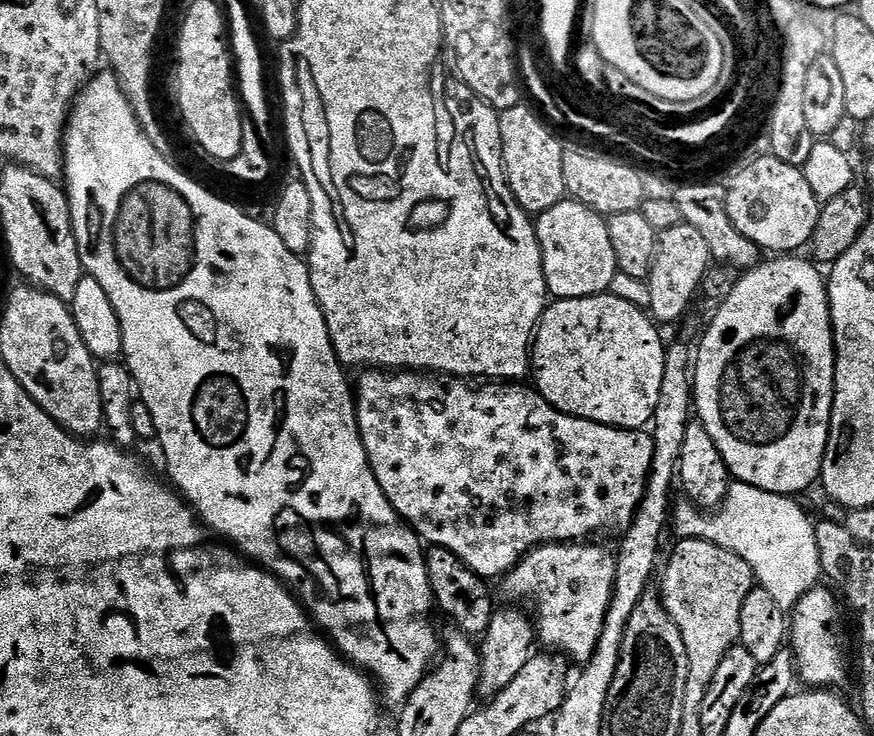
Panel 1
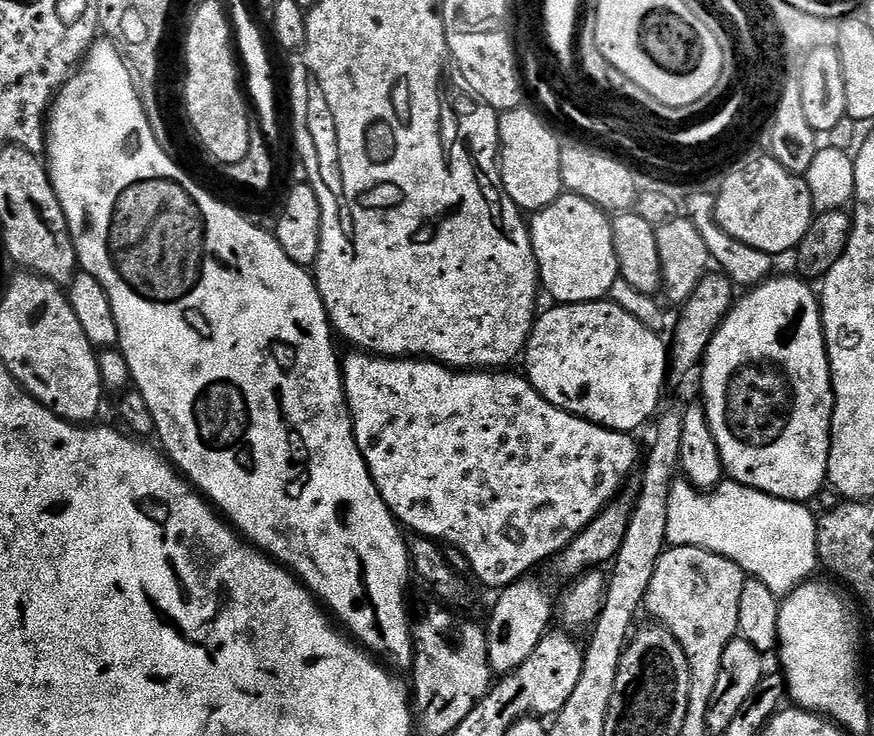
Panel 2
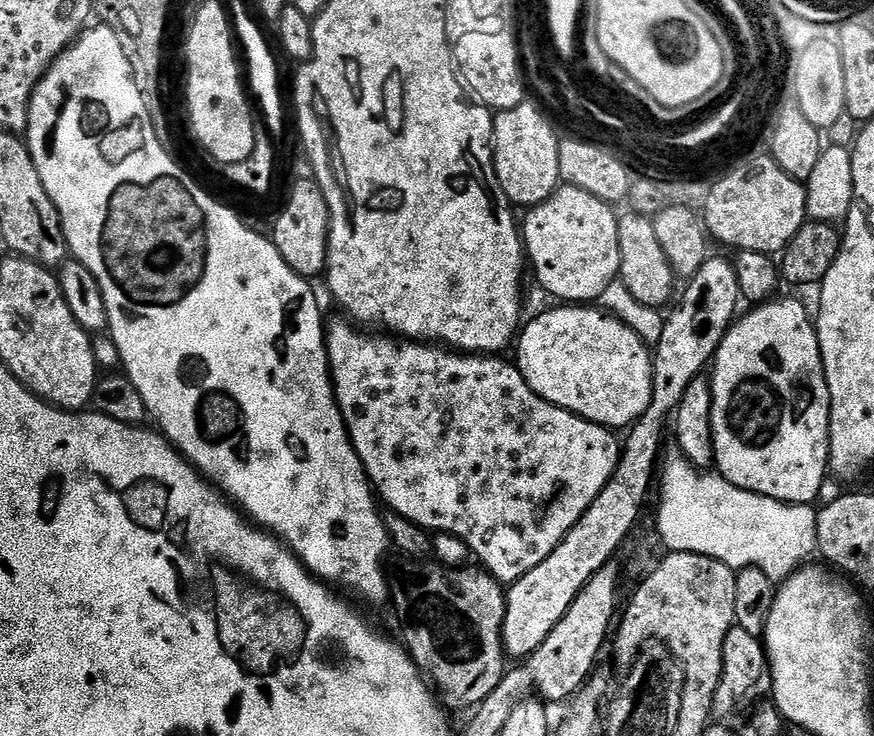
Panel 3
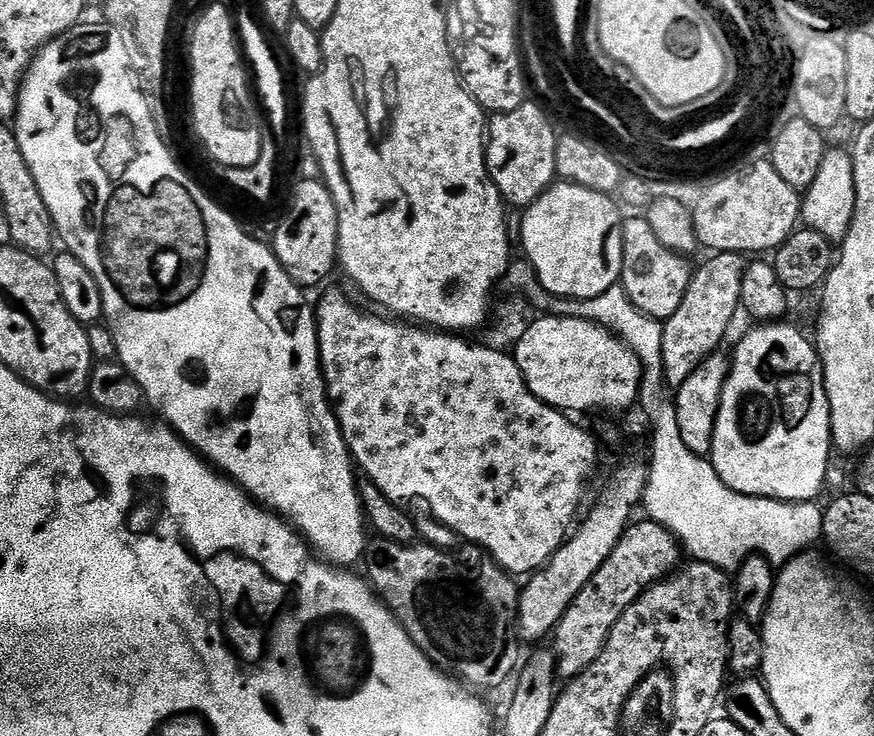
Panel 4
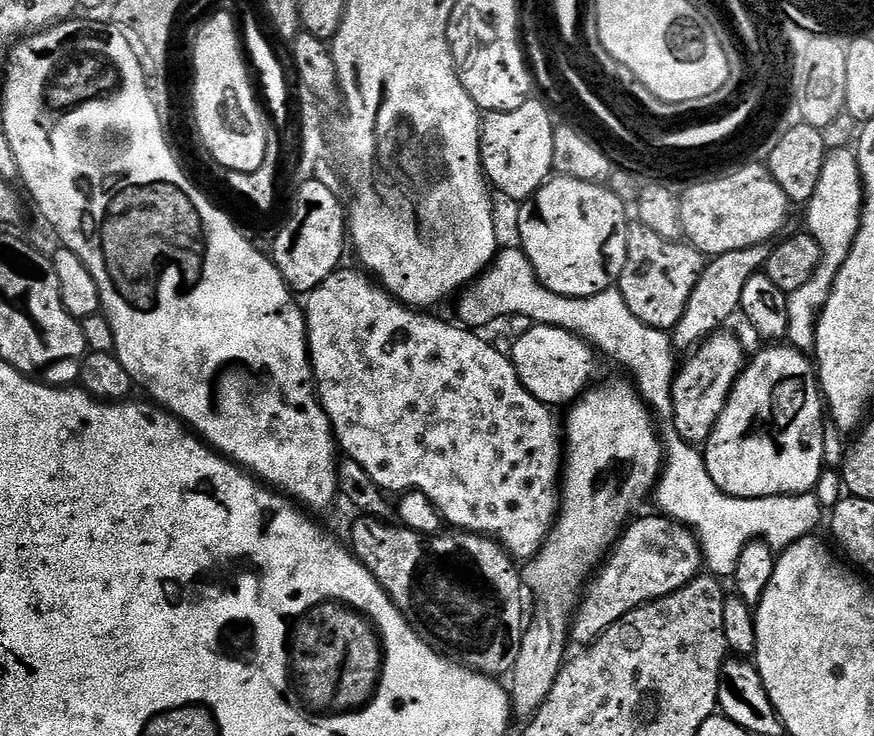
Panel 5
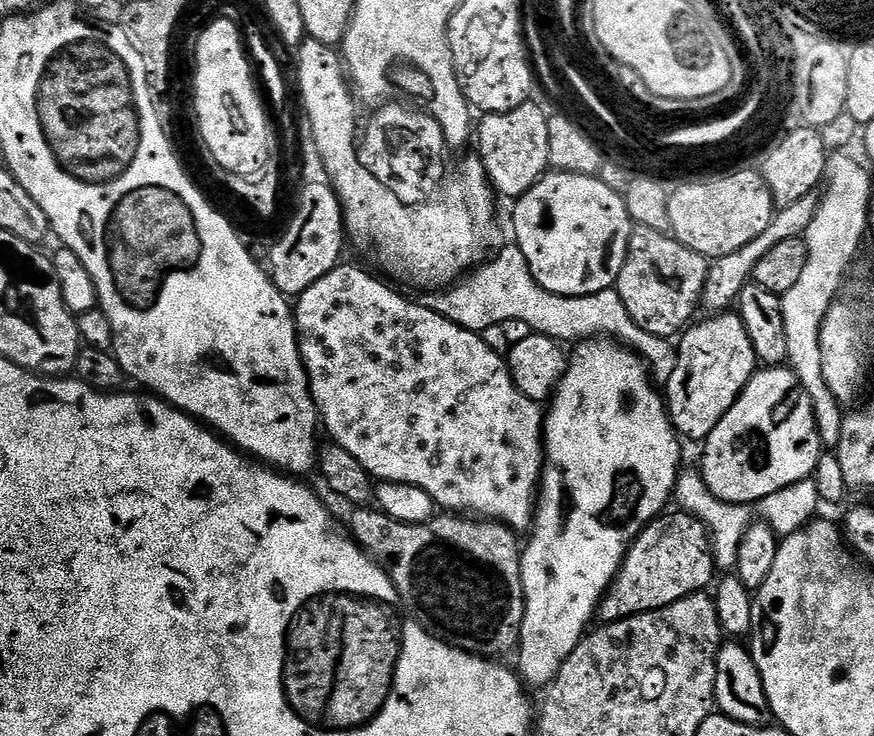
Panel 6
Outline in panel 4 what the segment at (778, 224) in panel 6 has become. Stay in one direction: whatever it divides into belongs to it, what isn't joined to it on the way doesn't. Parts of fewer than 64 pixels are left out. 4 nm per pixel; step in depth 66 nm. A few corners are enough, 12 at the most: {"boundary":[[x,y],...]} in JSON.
{"boundary":[[717,252],[663,321],[664,381],[680,388],[741,311],[747,259]]}

